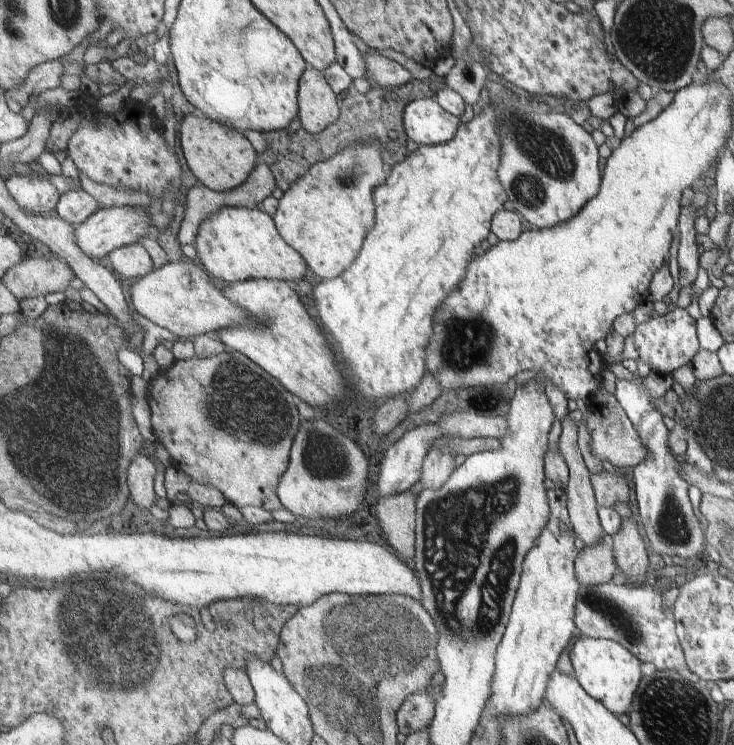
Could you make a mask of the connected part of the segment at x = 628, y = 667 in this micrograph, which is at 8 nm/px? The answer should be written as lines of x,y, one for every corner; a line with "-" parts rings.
585,636
575,642
571,658
575,676
593,698
600,700
611,712
619,716
629,715
644,677
643,670
641,670
642,662
637,656
620,642

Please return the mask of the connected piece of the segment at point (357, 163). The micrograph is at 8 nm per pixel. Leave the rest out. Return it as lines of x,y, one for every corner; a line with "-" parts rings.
379,141
349,145
335,156
315,164
281,197
279,209
273,216
277,230
281,238
305,258
309,270
321,279
334,279
341,276
341,273
351,268
354,260
359,256
368,232
376,223
376,188
386,183
393,167
386,164
384,148

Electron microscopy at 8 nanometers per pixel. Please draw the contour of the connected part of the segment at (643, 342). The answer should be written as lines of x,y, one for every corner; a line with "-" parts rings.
675,307
660,317
653,316
647,322
641,323
637,327
633,343
637,346
639,358
651,366
655,375
669,375
679,366
689,363
700,349
695,328
696,321
686,310

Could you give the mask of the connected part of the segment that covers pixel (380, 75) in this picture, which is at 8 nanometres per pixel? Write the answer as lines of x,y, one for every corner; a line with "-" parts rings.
366,46
366,49
362,49
362,54
367,65
367,77
372,85
400,87
412,79
411,72
405,66
377,52
377,49

